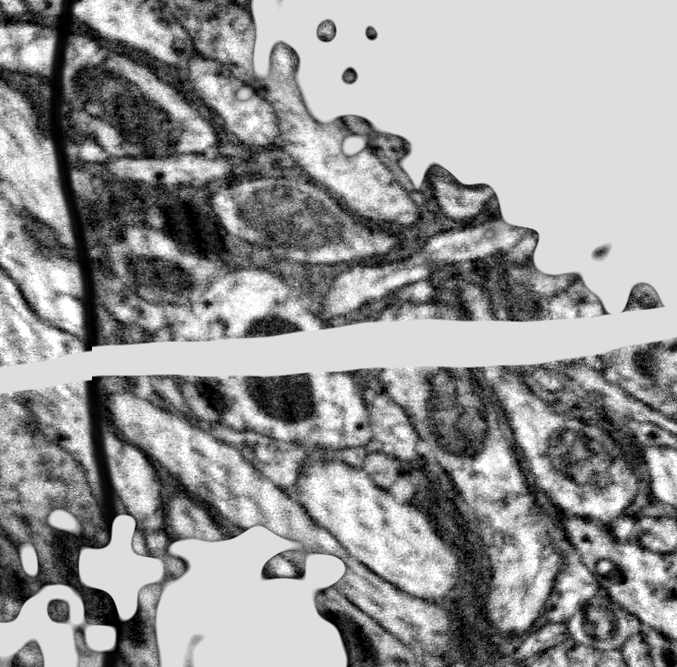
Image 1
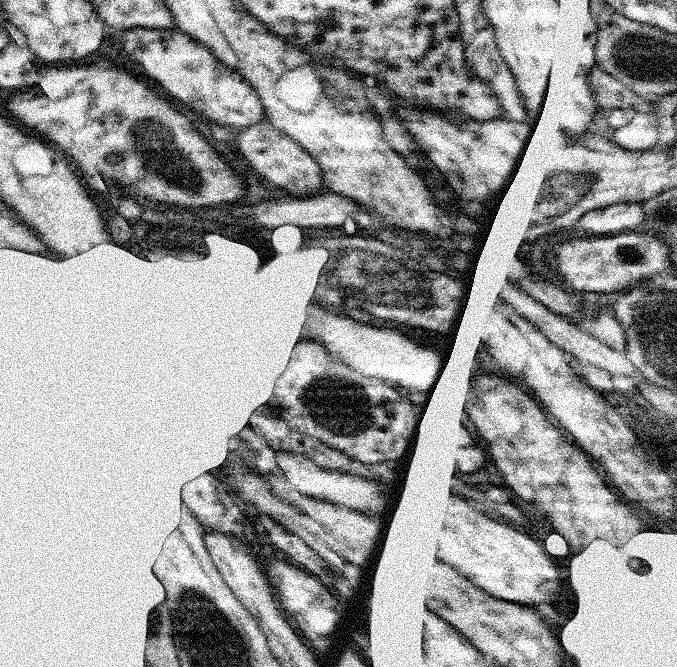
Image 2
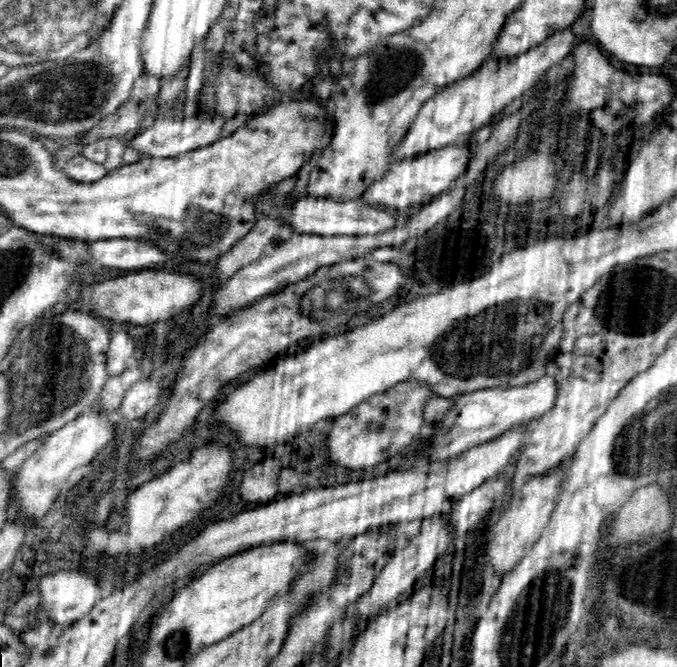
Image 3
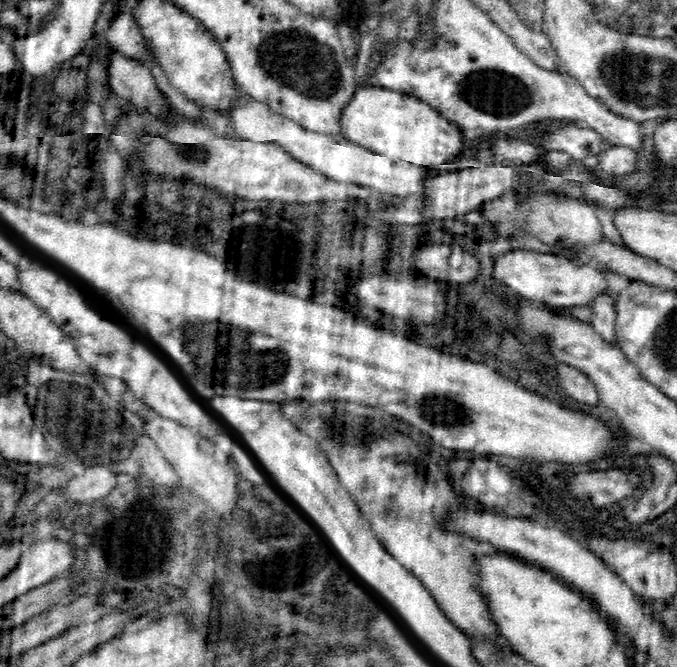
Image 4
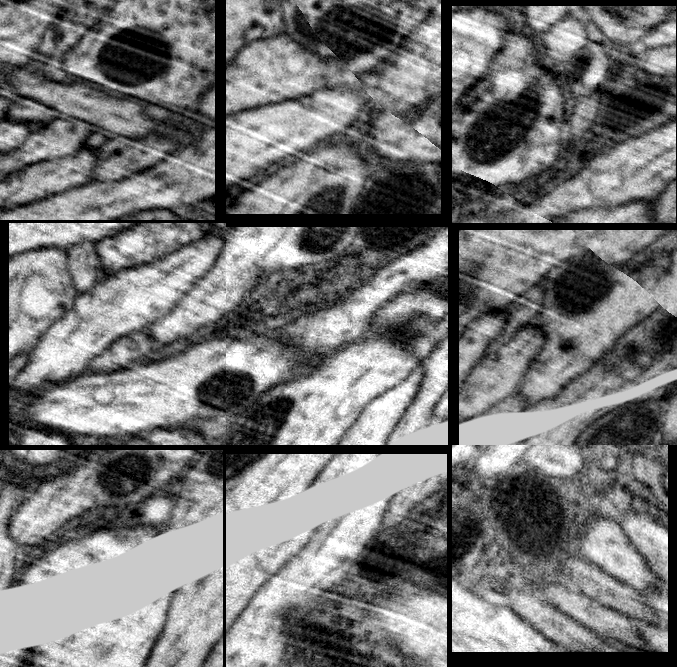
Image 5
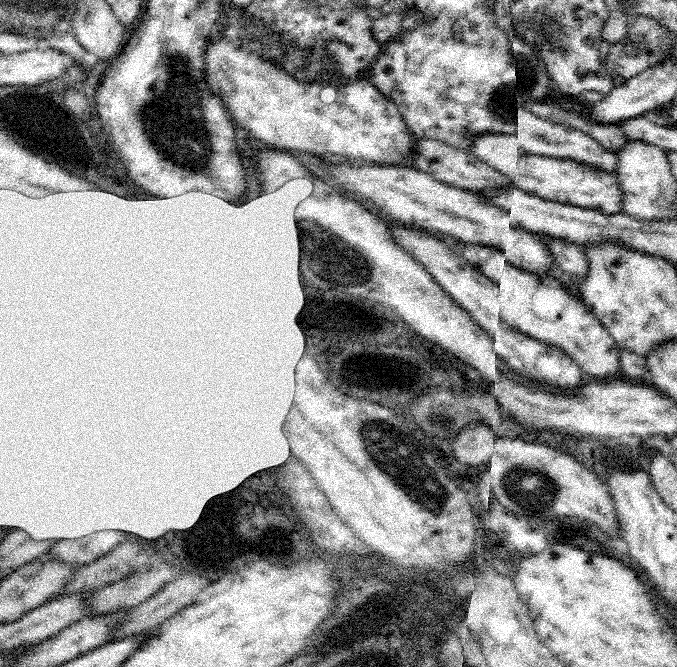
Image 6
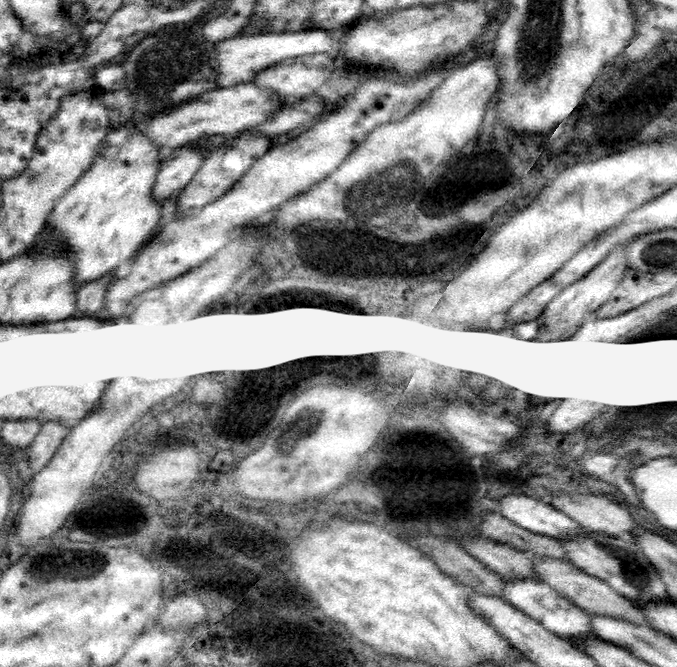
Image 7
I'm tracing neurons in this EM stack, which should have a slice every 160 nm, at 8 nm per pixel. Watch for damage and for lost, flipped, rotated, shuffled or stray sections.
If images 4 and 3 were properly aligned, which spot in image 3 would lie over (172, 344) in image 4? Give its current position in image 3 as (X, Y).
(551, 326)

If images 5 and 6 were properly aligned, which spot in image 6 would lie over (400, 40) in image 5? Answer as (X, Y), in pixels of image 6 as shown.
(268, 71)

